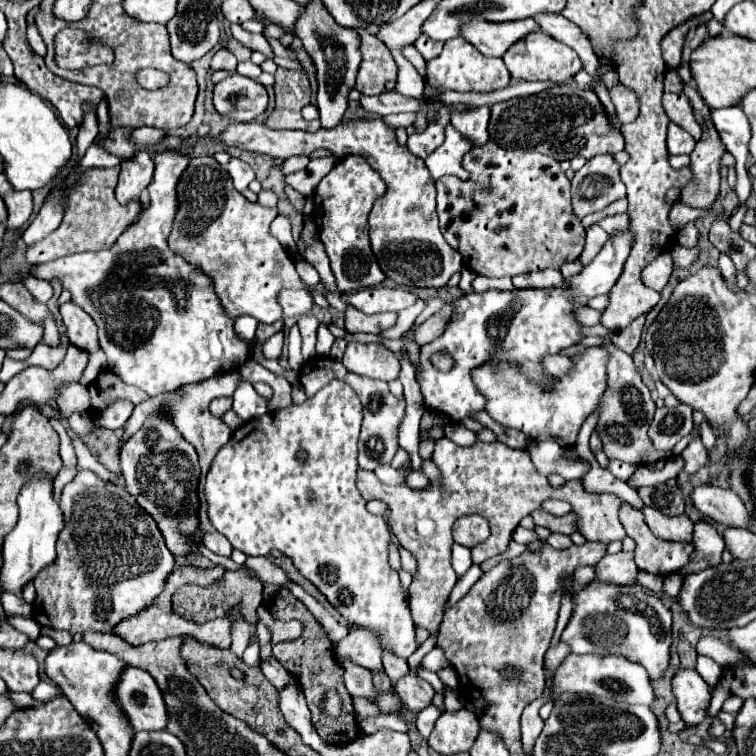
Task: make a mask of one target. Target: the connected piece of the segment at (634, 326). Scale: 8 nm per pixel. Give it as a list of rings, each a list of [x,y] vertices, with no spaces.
[[[646,314],[638,316],[634,322],[630,322],[630,326],[626,326],[624,330],[618,330],[612,334],[612,342],[618,344],[626,354],[634,354],[636,346],[640,344],[640,332],[644,328],[646,322]]]

